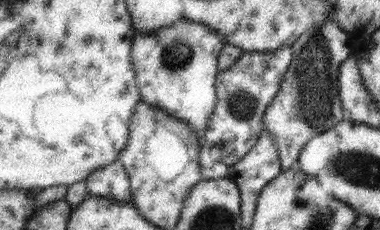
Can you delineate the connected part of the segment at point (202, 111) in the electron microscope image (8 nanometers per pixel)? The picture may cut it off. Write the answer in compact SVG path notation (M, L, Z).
M186 18L152 33L136 31L131 40L131 58L140 98L169 116L188 122L194 134L203 138L216 107L217 57L227 43L214 30Z

